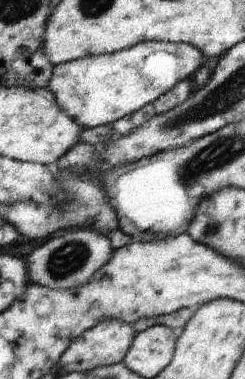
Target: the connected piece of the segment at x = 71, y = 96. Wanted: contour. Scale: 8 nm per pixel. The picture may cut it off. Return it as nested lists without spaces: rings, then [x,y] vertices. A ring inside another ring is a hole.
[[[143,41],[115,53],[87,56],[54,66],[48,88],[57,103],[81,127],[110,125],[152,104],[157,97],[185,79],[193,78],[203,66],[203,53],[194,45]]]

